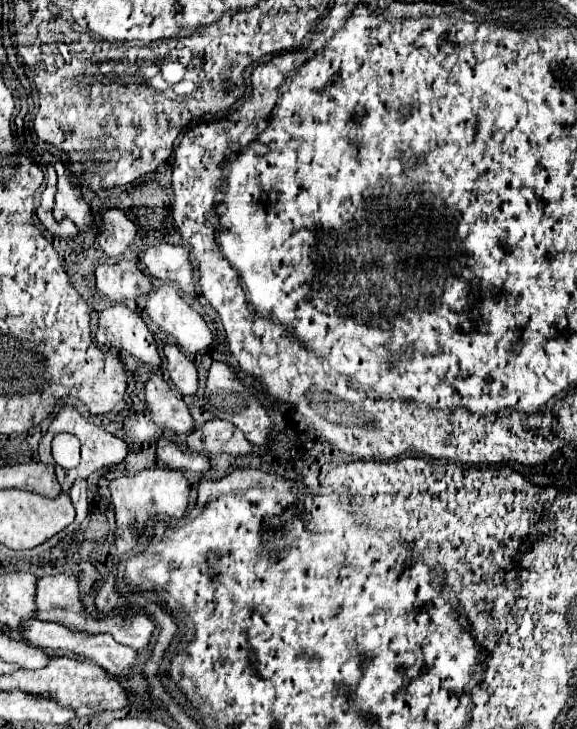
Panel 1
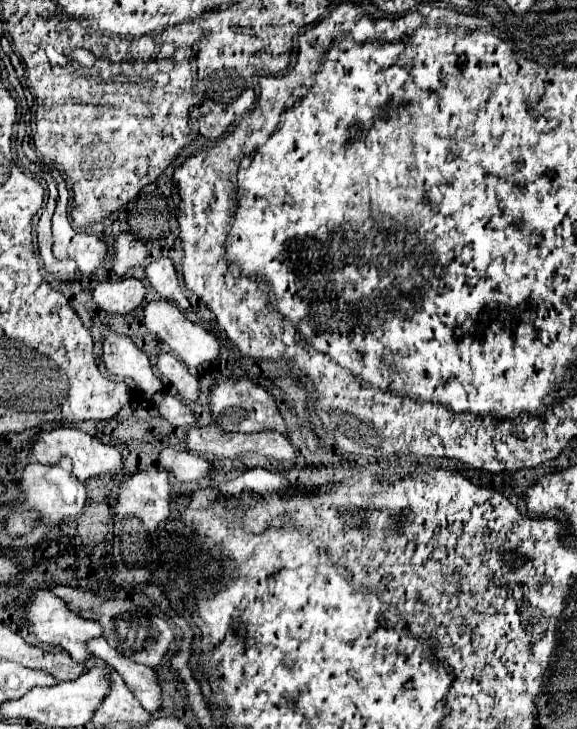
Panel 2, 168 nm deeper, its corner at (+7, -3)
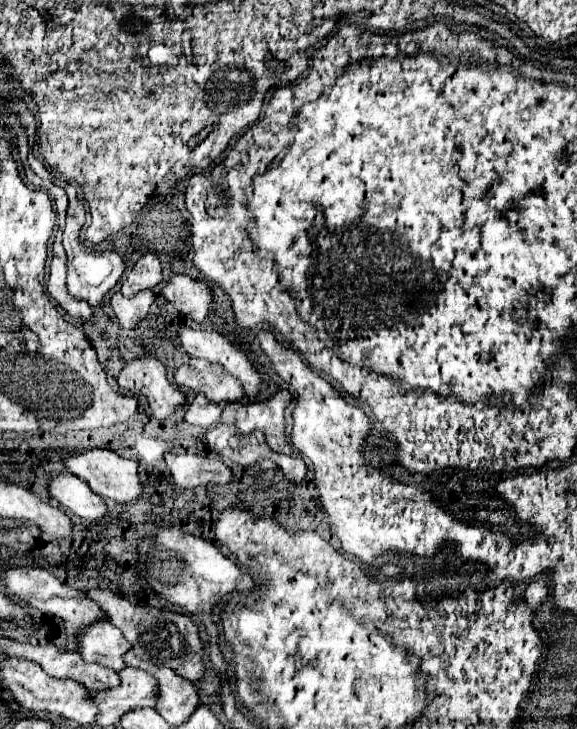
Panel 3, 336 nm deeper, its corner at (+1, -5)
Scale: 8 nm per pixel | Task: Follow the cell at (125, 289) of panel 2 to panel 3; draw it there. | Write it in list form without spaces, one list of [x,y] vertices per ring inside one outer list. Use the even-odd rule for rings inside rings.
[[[150,290],[138,292],[132,298],[126,298],[120,292],[114,292],[110,298],[110,306],[124,330],[138,328],[140,322],[146,318],[152,302],[154,302],[154,294]]]

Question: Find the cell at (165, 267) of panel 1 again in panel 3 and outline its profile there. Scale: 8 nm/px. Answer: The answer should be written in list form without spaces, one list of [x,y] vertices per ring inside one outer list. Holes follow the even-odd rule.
[[[184,274],[172,276],[168,284],[164,284],[162,294],[172,306],[190,320],[204,322],[212,308],[212,290],[204,280],[196,280]]]

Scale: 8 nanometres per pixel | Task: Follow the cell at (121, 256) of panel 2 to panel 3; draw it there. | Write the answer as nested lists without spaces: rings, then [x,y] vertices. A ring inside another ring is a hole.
[[[146,254],[144,258],[140,258],[136,262],[134,270],[124,280],[120,292],[124,296],[134,296],[136,292],[152,290],[160,282],[162,282],[162,266],[160,266],[160,260],[154,254]]]

